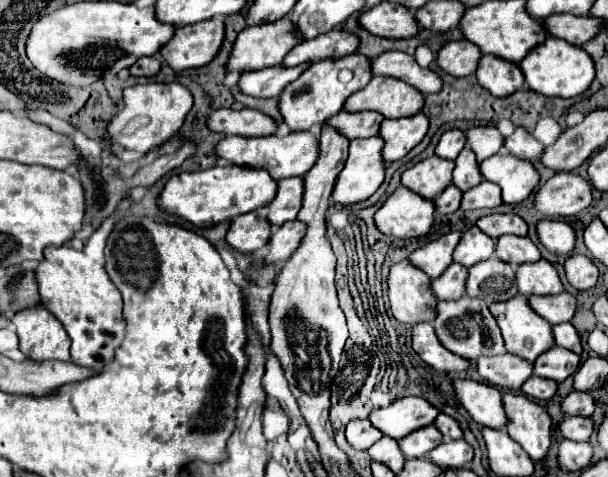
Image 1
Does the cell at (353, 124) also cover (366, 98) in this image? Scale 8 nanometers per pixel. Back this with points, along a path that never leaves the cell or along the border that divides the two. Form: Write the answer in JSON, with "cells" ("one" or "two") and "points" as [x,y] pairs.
{"cells":"two","points":[[344,110],[347,110],[349,111],[349,113],[352,114],[359,113],[359,111],[376,111],[376,114],[383,115],[384,119]]}

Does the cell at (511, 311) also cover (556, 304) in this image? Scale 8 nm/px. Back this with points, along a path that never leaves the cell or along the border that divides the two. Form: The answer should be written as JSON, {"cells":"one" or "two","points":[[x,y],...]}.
{"cells":"two","points":[[528,298],[528,306],[531,307],[531,309],[535,311],[537,315],[540,315],[540,318],[545,319],[545,321],[548,321],[552,326]]}

